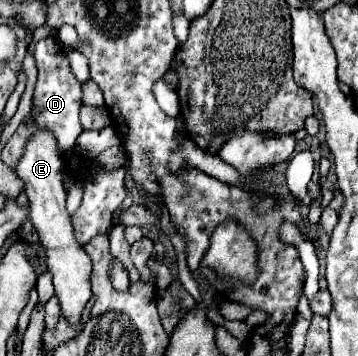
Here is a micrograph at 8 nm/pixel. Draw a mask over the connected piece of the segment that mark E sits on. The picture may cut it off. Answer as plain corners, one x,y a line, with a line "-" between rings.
36,130
32,138
28,140
28,146
24,148
24,154
16,166
18,178
24,182
24,190
30,200
30,220
34,228
40,234
40,242
46,248
48,258
48,270
54,278
56,296
60,300
62,314
70,320
70,324
76,324
80,320
80,314
90,300
90,258
80,248
80,244
74,240
72,222
66,212
66,192
62,186
62,166
64,160
60,158
60,152
56,148
56,140
48,130

